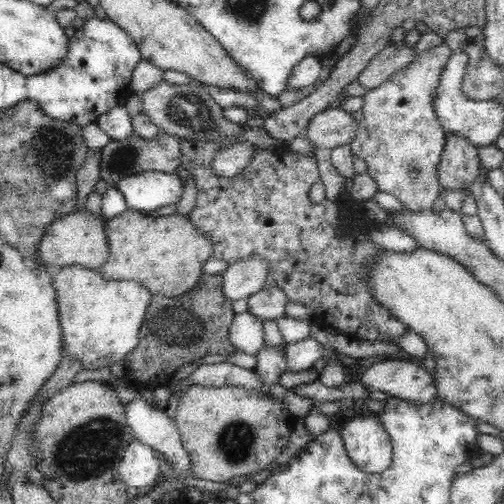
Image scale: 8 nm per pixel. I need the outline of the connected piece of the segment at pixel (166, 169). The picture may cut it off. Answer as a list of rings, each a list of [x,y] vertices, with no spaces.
[[[159,132],[153,139],[140,138],[136,133],[126,140],[110,141],[105,147],[100,148],[102,153],[101,172],[99,179],[102,179],[107,188],[117,187],[122,178],[147,171],[164,172],[166,175],[176,175],[182,166],[183,143],[174,136]]]

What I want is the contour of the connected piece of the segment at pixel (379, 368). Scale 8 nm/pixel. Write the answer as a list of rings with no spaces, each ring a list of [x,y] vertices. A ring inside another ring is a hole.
[[[386,359],[386,362],[380,361],[366,369],[362,377],[360,377],[360,383],[366,387],[366,390],[388,392],[393,397],[409,401],[427,403],[437,397],[434,376],[430,376],[422,366],[418,368],[414,362],[402,362],[402,360],[394,359]]]

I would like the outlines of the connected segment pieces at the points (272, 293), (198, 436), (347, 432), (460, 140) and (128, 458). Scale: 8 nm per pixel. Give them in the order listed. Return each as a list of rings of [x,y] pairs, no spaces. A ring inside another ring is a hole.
[[[276,286],[258,290],[256,294],[252,294],[247,300],[248,312],[258,319],[277,321],[287,317],[285,307],[289,301],[286,292]]]
[[[192,385],[190,390],[181,394],[174,418],[182,447],[191,464],[190,476],[210,482],[228,482],[234,476],[256,475],[269,468],[289,442],[289,433],[292,432],[295,420],[282,401],[258,396],[254,389],[234,385],[218,388]]]
[[[360,416],[346,422],[342,428],[342,439],[348,456],[356,467],[368,473],[386,470],[392,462],[390,435],[374,416]]]
[[[445,132],[444,150],[437,170],[440,187],[468,191],[480,172],[482,164],[477,155],[477,146],[466,137]]]
[[[136,437],[131,441],[121,454],[118,473],[126,486],[134,486],[143,492],[160,480],[160,459],[151,446]]]

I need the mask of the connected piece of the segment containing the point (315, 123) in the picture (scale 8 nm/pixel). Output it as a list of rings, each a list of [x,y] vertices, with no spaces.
[[[339,104],[317,112],[308,122],[303,133],[315,147],[331,148],[350,144],[356,136],[358,122]]]

